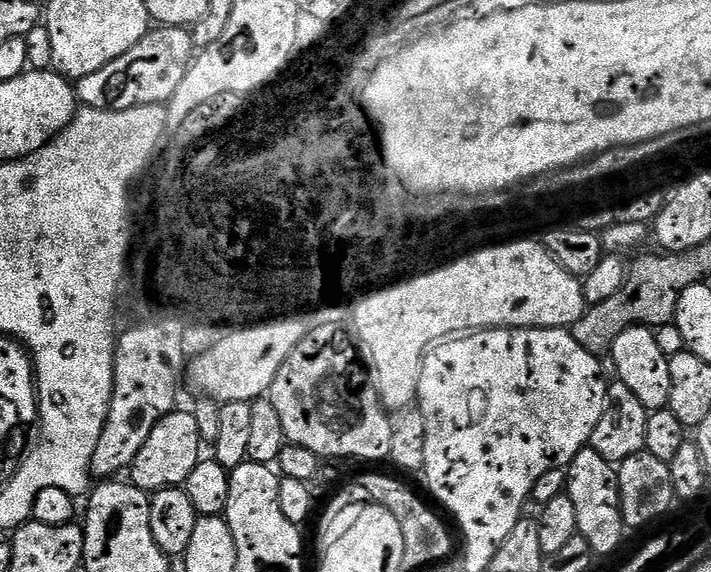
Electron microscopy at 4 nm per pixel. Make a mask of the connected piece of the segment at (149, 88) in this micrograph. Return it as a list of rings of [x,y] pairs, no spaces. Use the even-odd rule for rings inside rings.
[[[153,27],[140,39],[138,46],[130,46],[122,58],[114,58],[114,62],[102,66],[102,70],[94,70],[94,74],[86,74],[75,81],[77,101],[94,110],[130,110],[140,104],[167,105],[182,78],[186,78],[186,70],[193,59],[192,34],[187,27]]]

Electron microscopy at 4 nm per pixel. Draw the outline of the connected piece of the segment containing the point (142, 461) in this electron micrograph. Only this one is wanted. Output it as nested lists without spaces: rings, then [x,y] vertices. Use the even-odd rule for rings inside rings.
[[[173,410],[150,430],[150,438],[138,450],[138,458],[134,458],[130,469],[131,483],[141,488],[143,492],[154,493],[163,488],[183,486],[186,478],[190,478],[190,470],[198,466],[202,458],[202,441],[198,434],[198,422],[194,422],[191,411]]]

